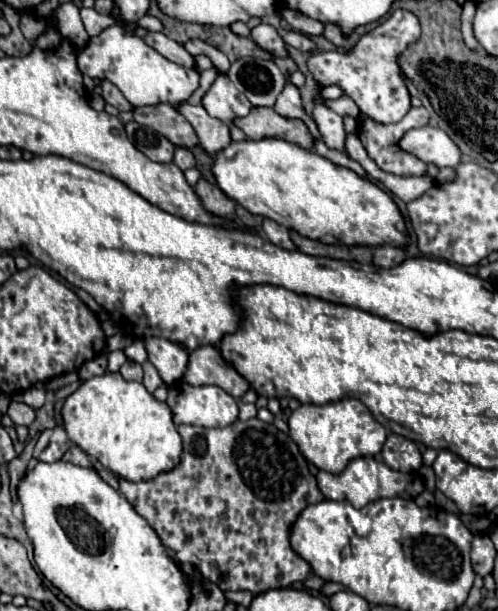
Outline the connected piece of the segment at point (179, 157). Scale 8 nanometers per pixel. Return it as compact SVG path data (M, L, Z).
M178 147L174 153L174 165L178 165L182 171L186 171L186 169L192 169L196 165L196 161L186 161L186 149Z

